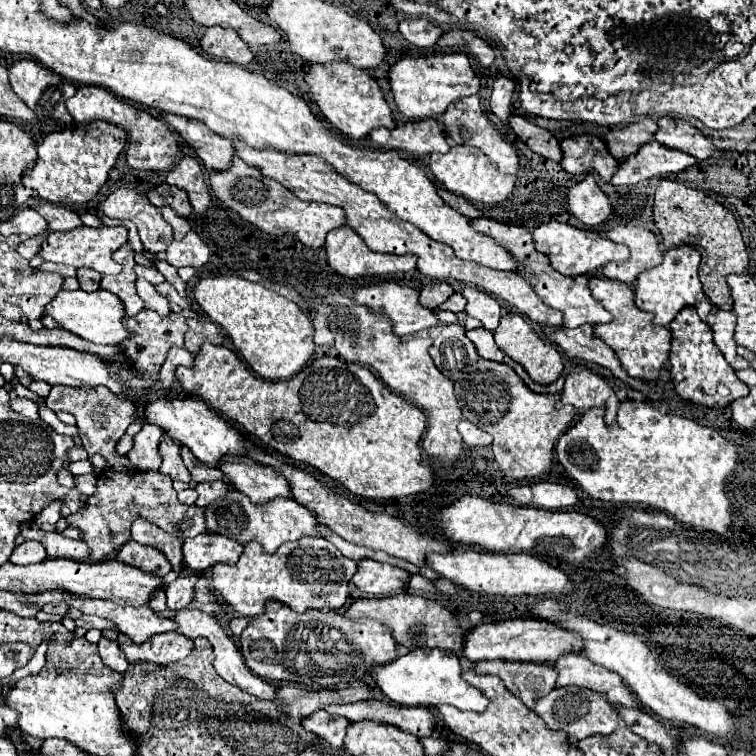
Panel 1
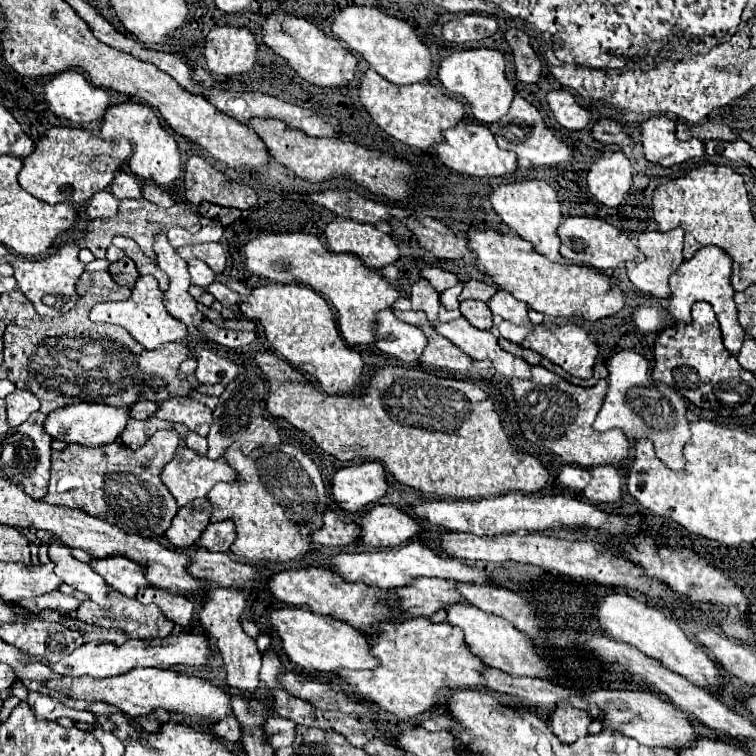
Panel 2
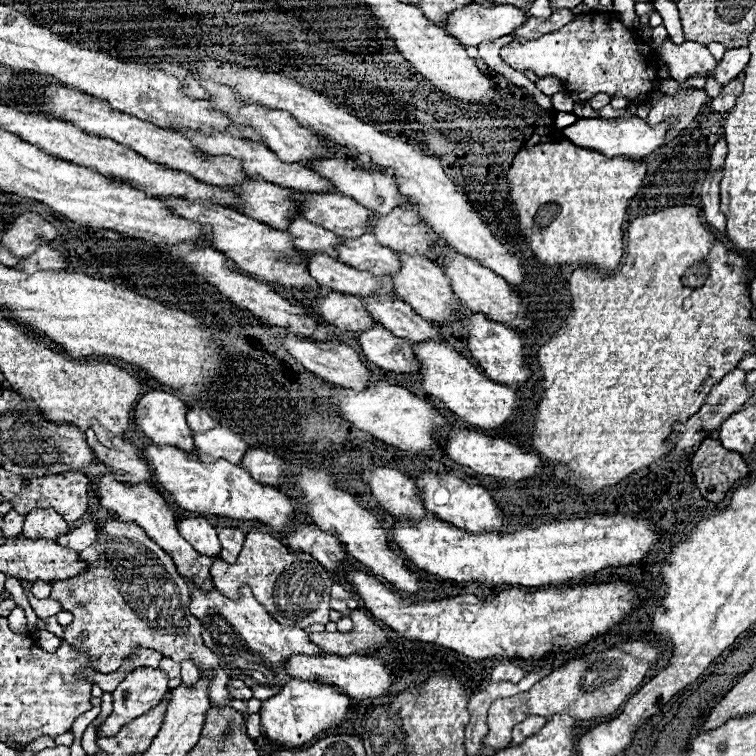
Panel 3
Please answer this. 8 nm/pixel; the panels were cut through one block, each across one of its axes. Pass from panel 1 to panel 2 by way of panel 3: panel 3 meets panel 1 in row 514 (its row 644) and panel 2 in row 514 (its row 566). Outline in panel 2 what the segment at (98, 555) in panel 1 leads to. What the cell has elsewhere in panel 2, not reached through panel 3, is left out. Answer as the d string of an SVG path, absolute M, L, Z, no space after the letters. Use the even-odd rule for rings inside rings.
M160 430L150 442L138 450L112 442L106 446L68 446L62 452L52 452L52 478L44 502L52 506L78 508L90 516L116 524L128 534L140 534L144 538L162 538L172 518L178 512L178 504L162 484L160 474L168 460L172 460L180 438L174 430Z

